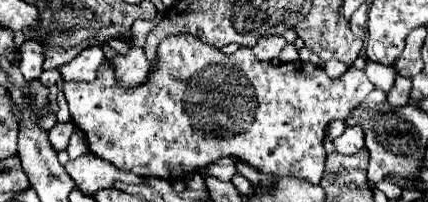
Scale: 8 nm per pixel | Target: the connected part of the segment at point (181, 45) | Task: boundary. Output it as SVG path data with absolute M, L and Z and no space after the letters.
M179 35L163 39L159 45L159 61L153 65L149 79L135 89L121 89L113 77L113 69L105 63L101 75L91 81L67 81L63 91L71 111L71 119L85 133L89 151L117 169L131 171L139 177L171 179L173 167L181 169L183 177L215 163L219 157L235 157L247 161L263 173L275 177L297 175L319 183L325 167L325 127L329 121L345 119L371 91L373 83L361 69L347 69L341 79L329 79L327 73L305 61L285 63L273 67L271 63L255 59L249 47L237 49L233 55L221 53L199 41L193 35Z

